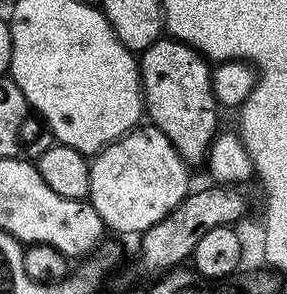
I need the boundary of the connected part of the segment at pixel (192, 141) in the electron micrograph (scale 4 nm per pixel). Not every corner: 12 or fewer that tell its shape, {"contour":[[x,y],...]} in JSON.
{"contour":[[179,38],[141,51],[144,114],[195,168],[220,132],[211,63]]}

